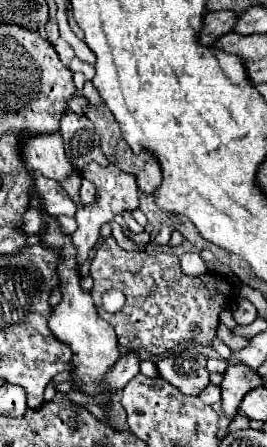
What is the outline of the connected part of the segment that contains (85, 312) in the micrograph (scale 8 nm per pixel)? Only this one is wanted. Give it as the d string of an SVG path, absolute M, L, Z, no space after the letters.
M47 220L47 230L41 232L41 240L45 246L57 246L63 248L61 252L61 262L57 266L59 272L59 286L63 292L63 302L55 306L53 310L53 318L49 318L49 328L53 330L53 336L59 338L61 342L71 346L73 352L73 384L81 384L77 386L77 390L83 390L89 396L97 396L97 394L105 394L105 400L99 404L85 404L85 408L97 418L103 418L103 404L107 402L107 392L103 388L99 388L99 382L103 378L103 374L119 360L119 344L115 338L115 330L109 322L105 322L103 318L99 318L99 314L95 312L95 304L91 300L89 292L83 292L79 286L79 268L77 268L77 260L75 260L75 250L73 244L69 242L69 236L63 234L59 230L59 224L55 220Z

